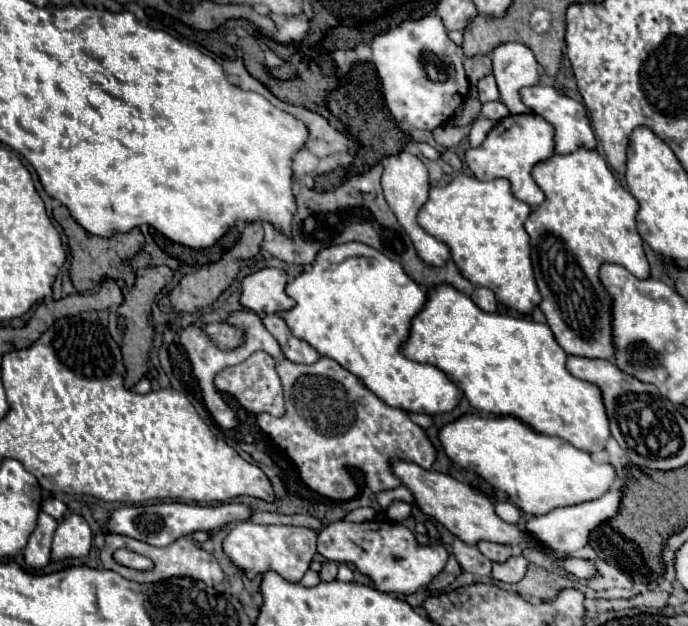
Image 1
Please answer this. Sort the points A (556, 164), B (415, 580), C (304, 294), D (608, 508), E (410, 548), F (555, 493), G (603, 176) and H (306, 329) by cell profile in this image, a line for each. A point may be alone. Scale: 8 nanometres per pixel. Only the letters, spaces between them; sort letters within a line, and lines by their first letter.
A G
B E
C H
D
F

